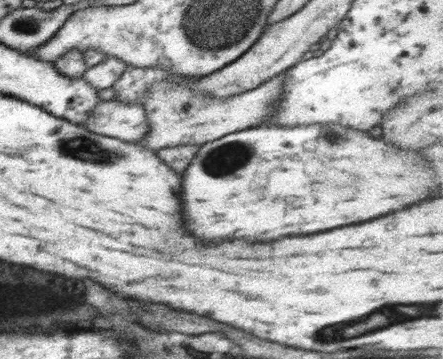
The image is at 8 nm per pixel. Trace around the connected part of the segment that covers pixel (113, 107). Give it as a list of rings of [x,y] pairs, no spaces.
[[[120,100],[101,101],[93,109],[92,116],[81,124],[89,132],[118,138],[123,142],[137,143],[148,133],[148,118],[141,103],[121,102]]]

